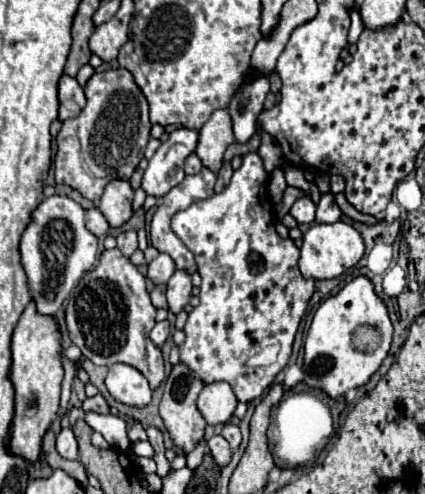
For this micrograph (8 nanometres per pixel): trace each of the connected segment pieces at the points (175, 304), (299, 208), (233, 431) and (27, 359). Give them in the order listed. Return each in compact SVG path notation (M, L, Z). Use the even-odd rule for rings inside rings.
M177 269L167 283L167 301L169 311L179 313L191 299L191 273L185 269Z
M303 195L293 203L289 213L295 217L297 223L313 223L315 221L315 203L311 201L309 195Z
M227 423L227 425L223 427L221 435L223 435L223 437L229 441L231 451L237 451L237 449L239 449L239 445L241 445L241 431L239 431L239 427L237 427L237 425Z
M33 301L27 305L13 331L11 351L13 351L13 363L9 379L15 387L15 415L9 429L9 451L17 457L23 457L27 463L35 463L41 453L43 435L49 431L59 411L63 367L61 367L61 341L57 333L57 323L53 317L39 315L35 311Z

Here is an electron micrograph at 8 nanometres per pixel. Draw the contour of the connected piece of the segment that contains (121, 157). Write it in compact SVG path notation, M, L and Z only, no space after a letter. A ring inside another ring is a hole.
M109 69L95 73L85 85L87 105L73 117L63 121L57 135L55 179L59 185L77 189L85 199L97 201L111 179L129 179L149 141L149 107L145 95L135 85L127 69Z

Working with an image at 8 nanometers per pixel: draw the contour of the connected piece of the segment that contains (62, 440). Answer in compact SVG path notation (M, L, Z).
M69 427L61 429L57 435L57 451L67 459L77 459L77 439Z

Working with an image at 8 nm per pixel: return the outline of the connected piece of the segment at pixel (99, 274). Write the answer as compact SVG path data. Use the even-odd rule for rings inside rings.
M117 247L105 249L99 257L99 265L73 287L65 307L65 325L71 341L81 349L83 357L95 365L133 365L145 375L153 391L163 383L163 355L149 339L149 331L155 327L155 307L149 299L145 277Z

